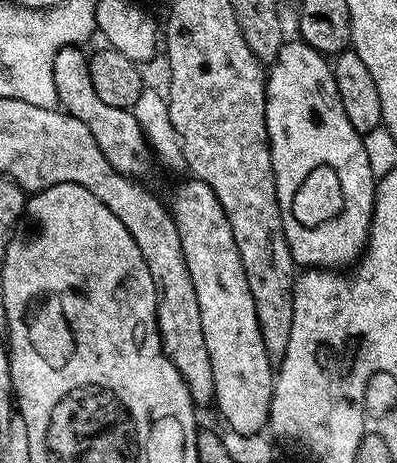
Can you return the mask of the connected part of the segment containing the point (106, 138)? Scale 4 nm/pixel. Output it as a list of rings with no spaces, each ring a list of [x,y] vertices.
[[[78,45],[65,47],[60,49],[60,53],[54,58],[52,79],[56,81],[58,103],[67,115],[76,117],[84,121],[84,125],[88,125],[88,133],[96,137],[96,145],[100,145],[100,153],[108,157],[112,169],[116,169],[121,175],[131,177],[148,174],[152,152],[149,143],[146,142],[146,134],[142,131],[140,121],[136,121],[133,110],[104,105],[104,101],[100,101],[100,96],[92,85],[87,52],[82,52],[80,48]]]

